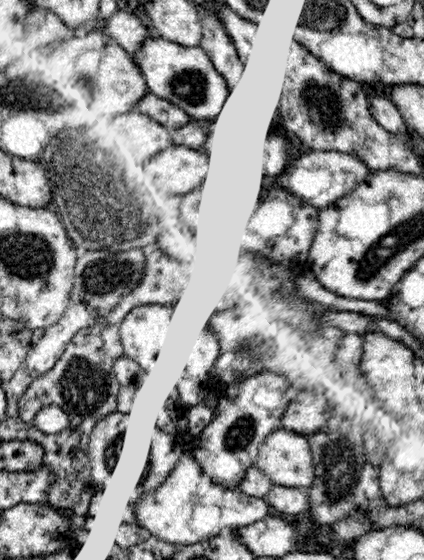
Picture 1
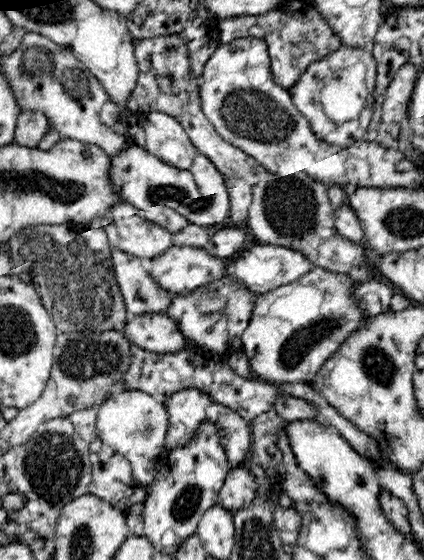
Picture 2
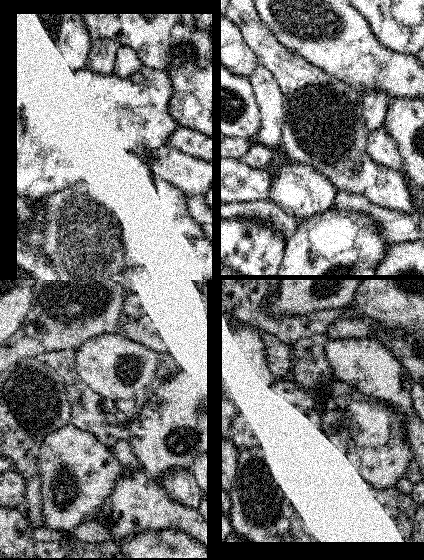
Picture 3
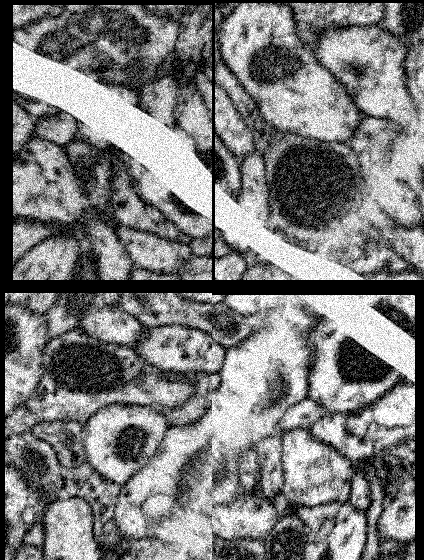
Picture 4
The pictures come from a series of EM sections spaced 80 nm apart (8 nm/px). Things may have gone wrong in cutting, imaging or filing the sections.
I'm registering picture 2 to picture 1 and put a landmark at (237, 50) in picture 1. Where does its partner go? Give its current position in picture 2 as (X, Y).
(225, 173)

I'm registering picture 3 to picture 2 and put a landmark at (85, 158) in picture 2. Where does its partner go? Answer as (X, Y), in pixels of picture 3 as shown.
(158, 84)

